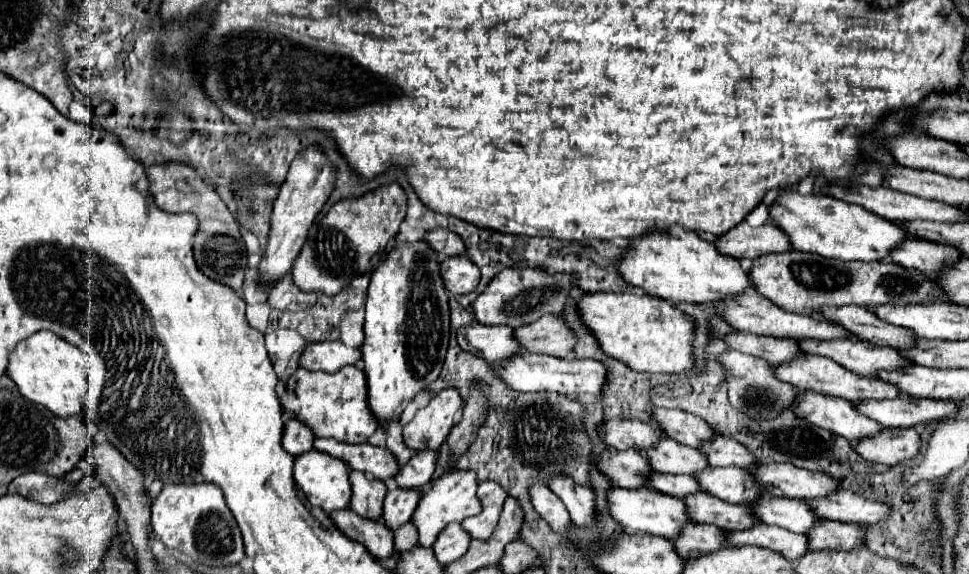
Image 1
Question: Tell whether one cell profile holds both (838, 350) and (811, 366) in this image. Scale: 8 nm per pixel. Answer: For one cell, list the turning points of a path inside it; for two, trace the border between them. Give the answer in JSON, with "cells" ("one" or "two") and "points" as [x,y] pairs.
{"cells":"two","points":[[803,355],[827,357],[827,359],[832,359],[835,363],[839,363],[845,369],[850,369],[853,373],[863,377],[876,377],[878,375]]}

